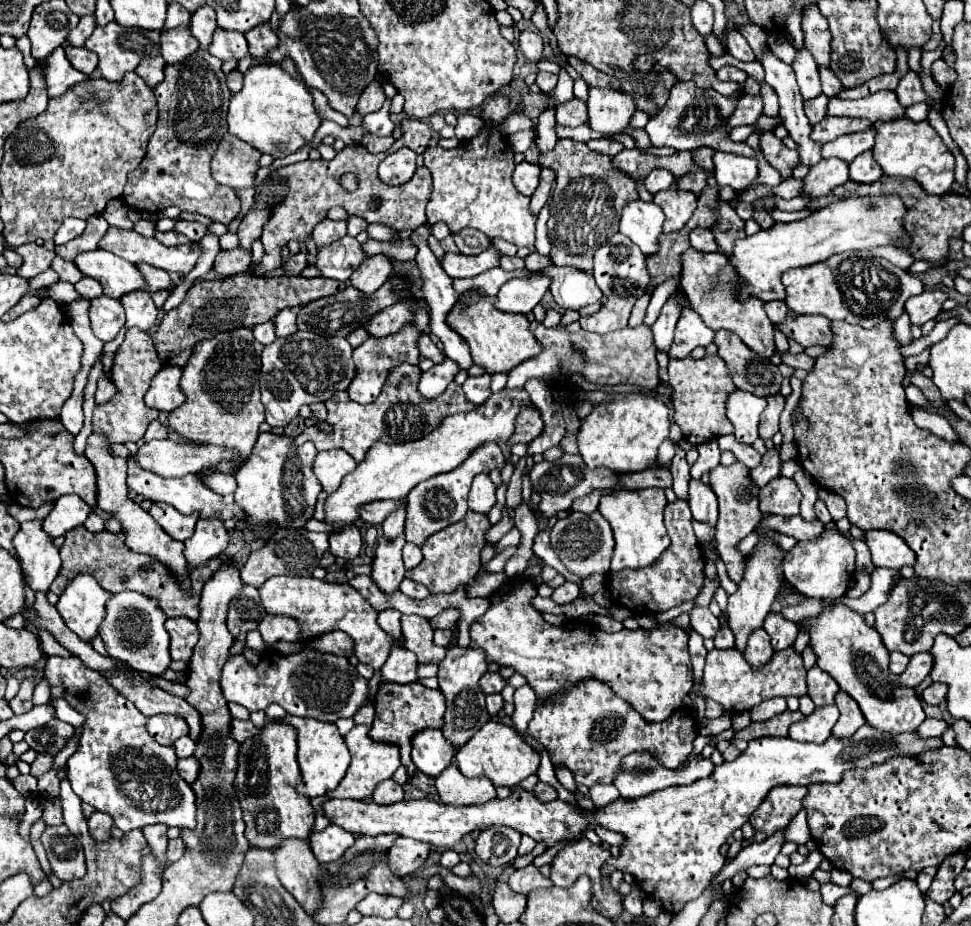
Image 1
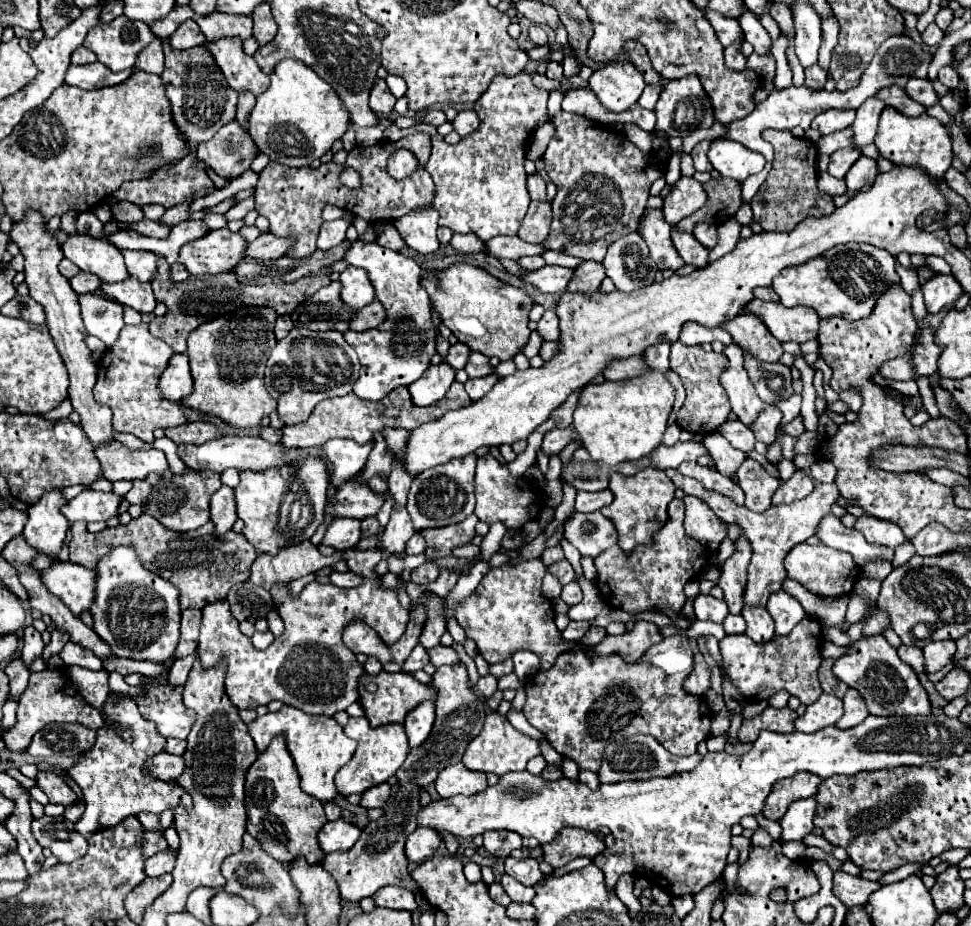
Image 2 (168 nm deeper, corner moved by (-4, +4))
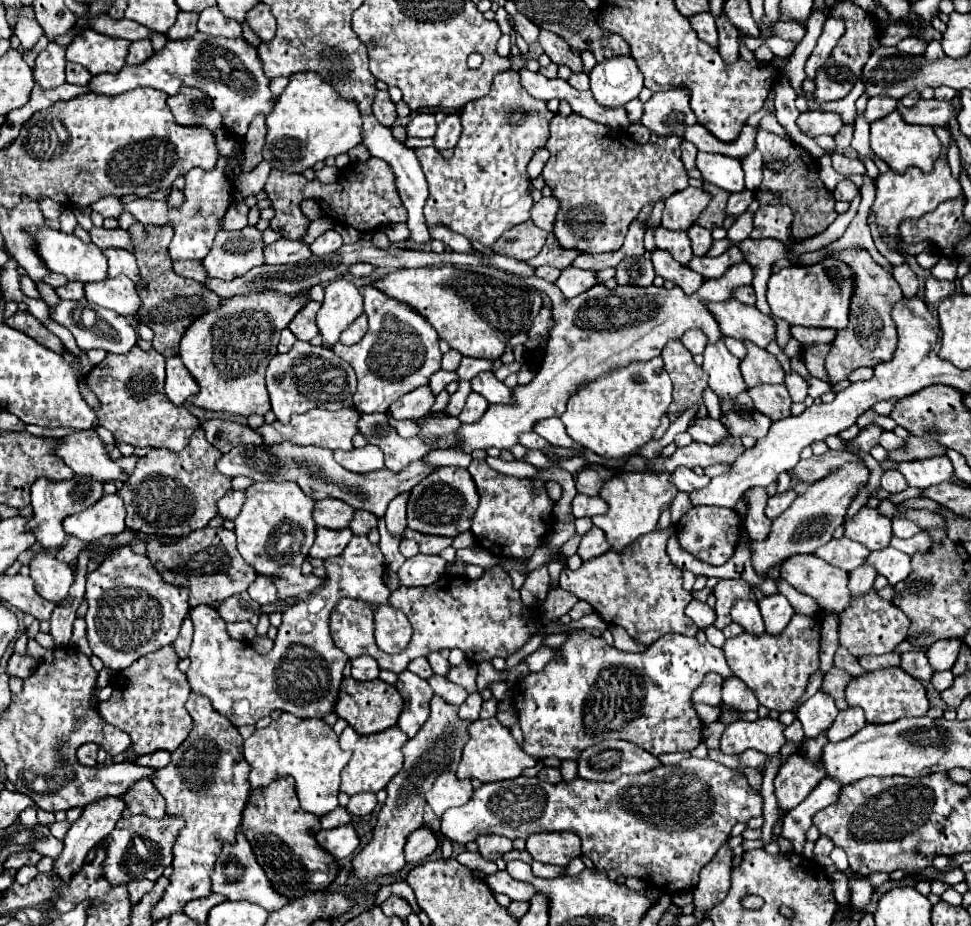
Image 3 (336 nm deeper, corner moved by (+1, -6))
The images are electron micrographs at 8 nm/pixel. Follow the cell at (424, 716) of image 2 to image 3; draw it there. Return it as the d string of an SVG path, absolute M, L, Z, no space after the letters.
M409 670L399 674L399 680L395 686L405 700L405 706L403 706L403 712L399 716L397 726L409 738L413 738L419 732L419 728L425 724L425 720L429 718L429 700L433 696L433 690L427 684L427 680L415 676Z

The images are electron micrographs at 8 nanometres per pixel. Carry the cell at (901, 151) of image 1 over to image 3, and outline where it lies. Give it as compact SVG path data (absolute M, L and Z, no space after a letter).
M891 112L889 116L871 124L871 150L895 172L905 172L909 166L915 166L927 174L933 170L943 146L931 126L911 126L897 112Z

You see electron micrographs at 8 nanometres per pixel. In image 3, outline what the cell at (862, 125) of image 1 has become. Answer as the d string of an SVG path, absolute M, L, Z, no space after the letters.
M803 112L797 120L801 132L809 134L811 138L819 136L819 134L829 134L829 136L835 136L841 126L843 126L843 120L839 114L829 114L829 112Z

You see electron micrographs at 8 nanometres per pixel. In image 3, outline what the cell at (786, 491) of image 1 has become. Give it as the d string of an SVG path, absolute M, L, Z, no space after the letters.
M787 490L787 492L781 492L781 494L771 496L769 502L767 502L767 510L765 510L767 518L773 520L775 516L783 514L783 512L789 508L789 504L793 504L793 498L797 498L797 496L799 496L799 494L797 494L795 490Z

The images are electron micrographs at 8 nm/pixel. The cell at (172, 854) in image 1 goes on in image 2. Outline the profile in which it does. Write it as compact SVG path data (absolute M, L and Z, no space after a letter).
M170 850L160 852L160 854L156 854L154 858L148 858L148 860L144 862L144 874L146 874L146 876L162 876L162 874L166 874L166 872L172 872L174 862L176 862L176 856L174 856Z

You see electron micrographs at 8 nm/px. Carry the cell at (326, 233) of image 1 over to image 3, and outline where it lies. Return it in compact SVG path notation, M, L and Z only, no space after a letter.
M329 230L325 234L321 234L309 248L315 256L323 256L323 254L331 254L335 250L339 250L343 246L343 240L341 240L341 234L337 230Z

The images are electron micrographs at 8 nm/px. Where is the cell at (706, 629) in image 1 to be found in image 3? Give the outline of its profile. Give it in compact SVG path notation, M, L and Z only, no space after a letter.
M691 600L691 604L685 608L685 614L687 614L699 628L705 628L705 626L713 624L715 618L717 618L715 612L713 612L713 608L709 608L707 604L697 602L697 600Z

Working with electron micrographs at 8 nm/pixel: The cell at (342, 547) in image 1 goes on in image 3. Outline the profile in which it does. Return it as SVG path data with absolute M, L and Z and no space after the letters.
M317 528L317 538L315 538L315 544L311 546L309 556L321 558L321 560L331 558L331 556L339 556L351 538L353 538L353 532L349 528L339 530L339 532L333 532L327 528Z

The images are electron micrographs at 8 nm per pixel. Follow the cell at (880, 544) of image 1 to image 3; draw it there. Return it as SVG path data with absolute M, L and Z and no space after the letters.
M861 508L845 524L845 536L863 544L867 550L887 548L891 542L891 520L879 514L875 508Z

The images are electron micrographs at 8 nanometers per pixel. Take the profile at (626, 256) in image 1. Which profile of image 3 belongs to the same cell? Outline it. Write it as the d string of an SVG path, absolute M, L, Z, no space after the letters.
M625 256L625 260L615 266L615 280L621 286L651 286L653 278L653 264L645 256Z

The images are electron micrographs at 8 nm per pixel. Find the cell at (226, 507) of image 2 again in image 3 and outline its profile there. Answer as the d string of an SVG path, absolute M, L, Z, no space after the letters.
M229 490L219 502L217 502L217 508L219 508L219 516L227 518L227 520L235 520L241 512L241 506L245 502L245 494L243 492L233 492Z

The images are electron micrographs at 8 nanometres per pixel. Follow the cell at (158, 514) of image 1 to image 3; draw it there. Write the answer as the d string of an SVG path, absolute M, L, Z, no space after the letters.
M197 428L181 452L151 450L139 458L135 472L117 492L127 510L127 528L155 536L185 536L201 530L217 516L217 500L231 488L231 478L215 470L221 452L207 442L203 428Z

